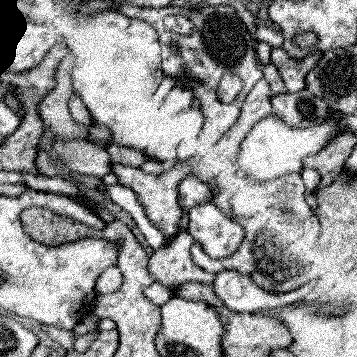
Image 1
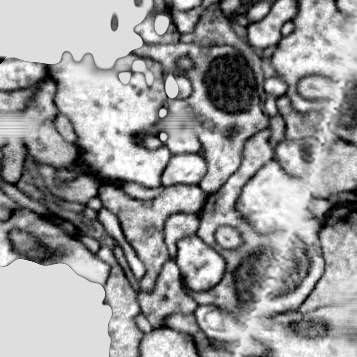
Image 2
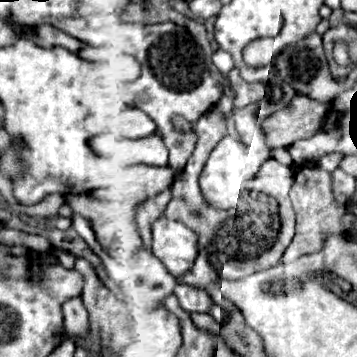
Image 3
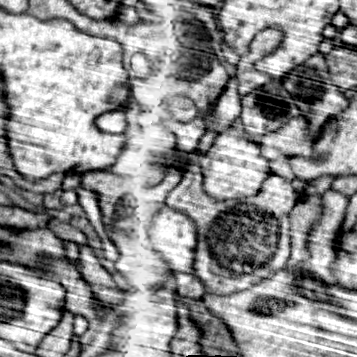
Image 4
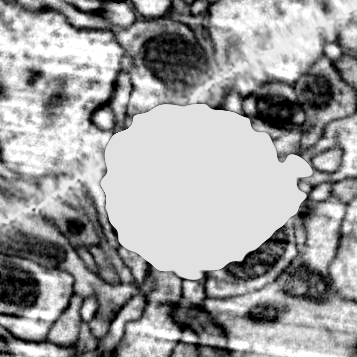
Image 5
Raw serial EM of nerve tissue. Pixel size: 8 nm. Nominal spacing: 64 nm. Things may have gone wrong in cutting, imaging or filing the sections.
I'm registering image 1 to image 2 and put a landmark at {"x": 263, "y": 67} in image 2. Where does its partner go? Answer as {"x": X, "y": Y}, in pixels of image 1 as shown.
{"x": 253, "y": 22}

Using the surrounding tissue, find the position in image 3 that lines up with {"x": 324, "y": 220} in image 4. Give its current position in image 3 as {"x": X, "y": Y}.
{"x": 325, "y": 202}

